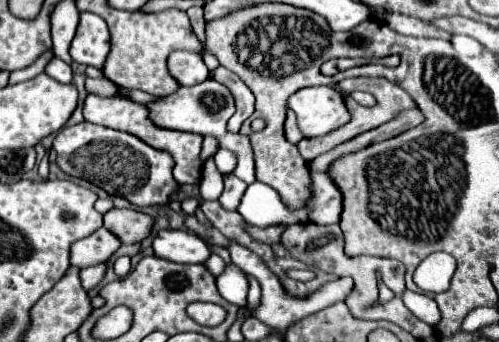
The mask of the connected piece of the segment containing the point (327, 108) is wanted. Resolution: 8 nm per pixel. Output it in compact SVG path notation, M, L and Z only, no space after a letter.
M306 87L288 99L304 137L320 137L350 119L342 95L332 87Z

